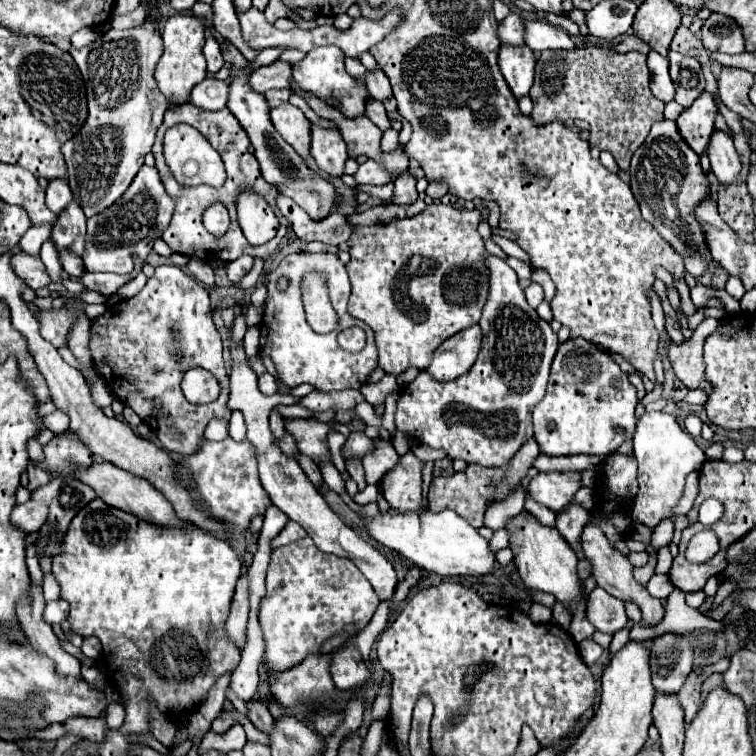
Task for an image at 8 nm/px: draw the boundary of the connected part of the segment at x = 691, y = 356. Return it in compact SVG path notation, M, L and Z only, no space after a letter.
M706 317L696 329L692 339L684 341L682 345L670 343L668 359L672 361L676 377L688 387L688 389L704 389L710 393L710 383L704 377L704 359L702 359L702 345L710 333L718 329L720 319Z

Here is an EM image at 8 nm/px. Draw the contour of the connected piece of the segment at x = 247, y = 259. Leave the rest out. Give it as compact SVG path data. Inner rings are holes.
M240 255L240 257L234 259L232 263L228 263L226 271L228 271L230 281L232 281L232 283L240 281L240 279L252 269L252 265L254 265L254 257L252 257L252 255Z

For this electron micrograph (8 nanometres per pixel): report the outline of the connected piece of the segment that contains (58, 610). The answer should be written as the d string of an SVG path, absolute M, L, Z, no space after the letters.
M56 599L46 603L44 619L48 625L60 625L68 617L68 603L64 599Z

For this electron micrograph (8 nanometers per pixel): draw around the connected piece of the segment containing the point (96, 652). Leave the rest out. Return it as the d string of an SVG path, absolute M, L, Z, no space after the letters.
M86 637L84 645L82 645L82 653L90 659L98 659L100 657L100 641L94 637Z

